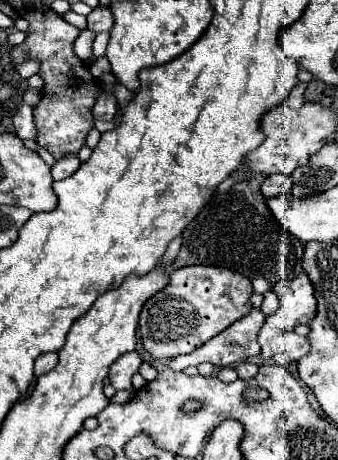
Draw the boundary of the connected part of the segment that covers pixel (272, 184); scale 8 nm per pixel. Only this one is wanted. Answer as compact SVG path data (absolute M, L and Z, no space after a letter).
M271 175L263 181L261 185L261 193L265 199L273 199L273 197L279 197L279 195L287 195L291 193L291 179L287 175Z

